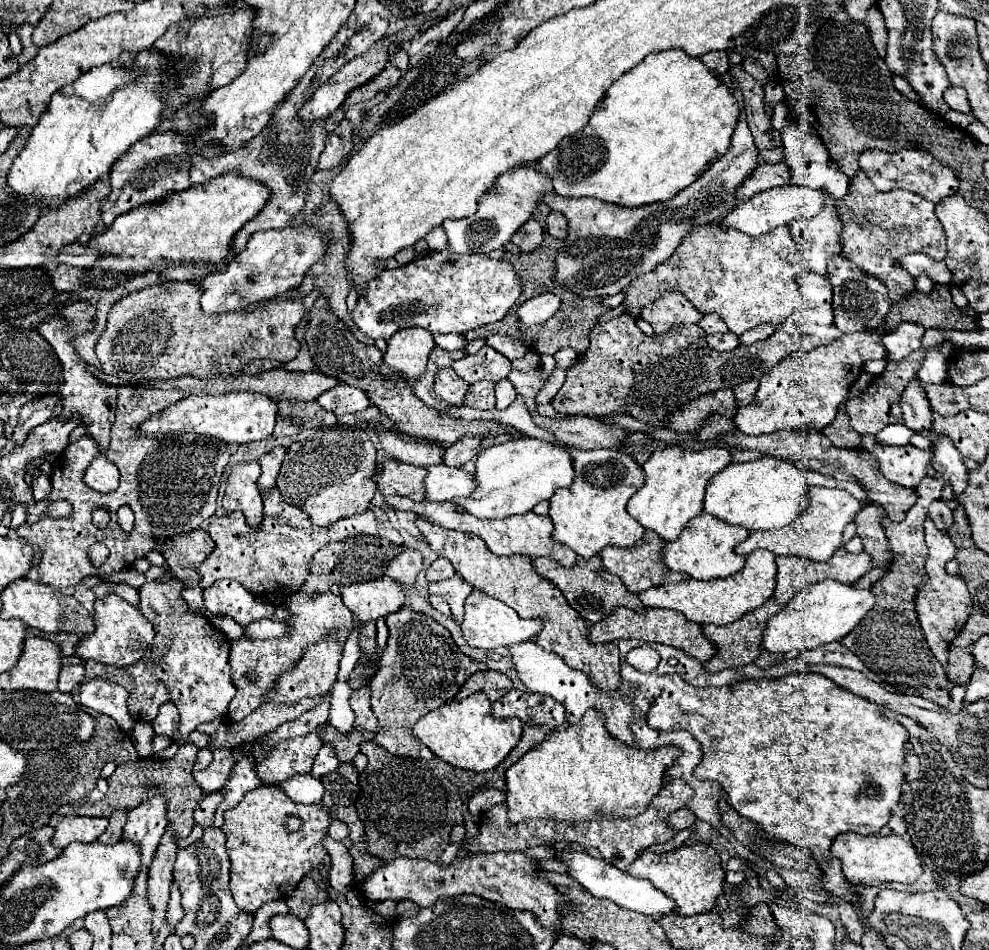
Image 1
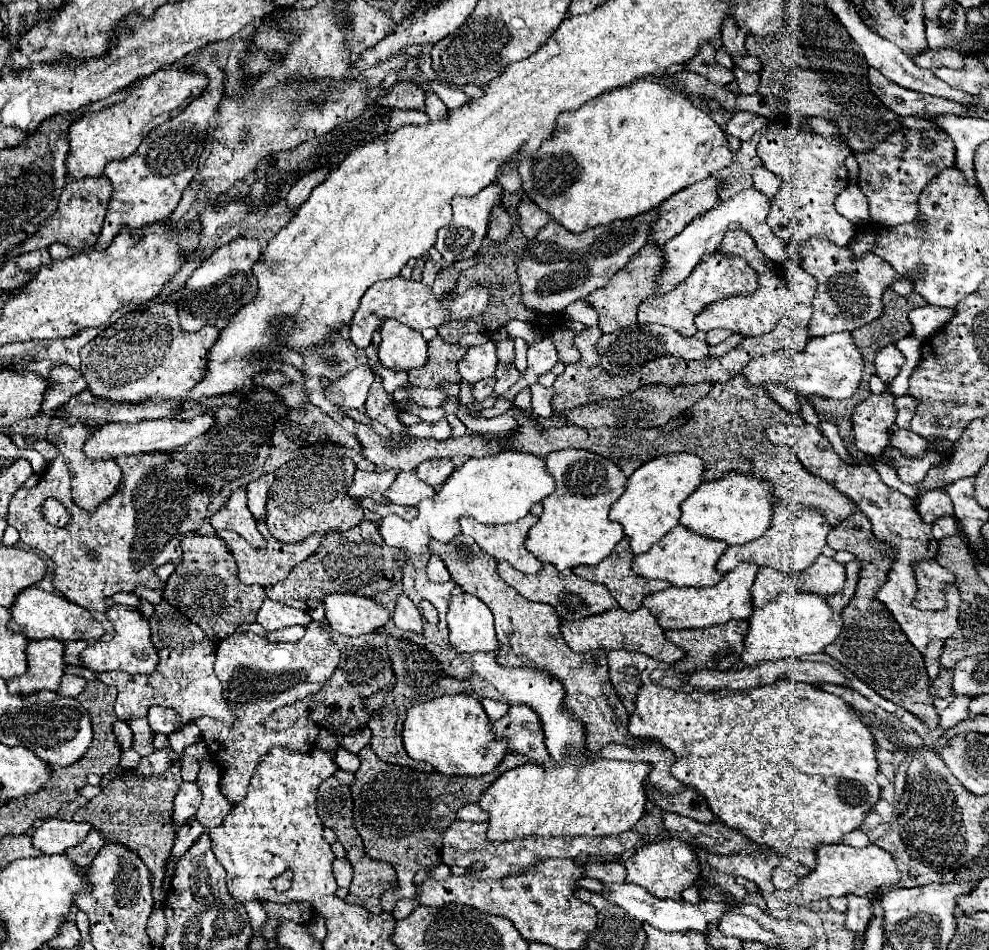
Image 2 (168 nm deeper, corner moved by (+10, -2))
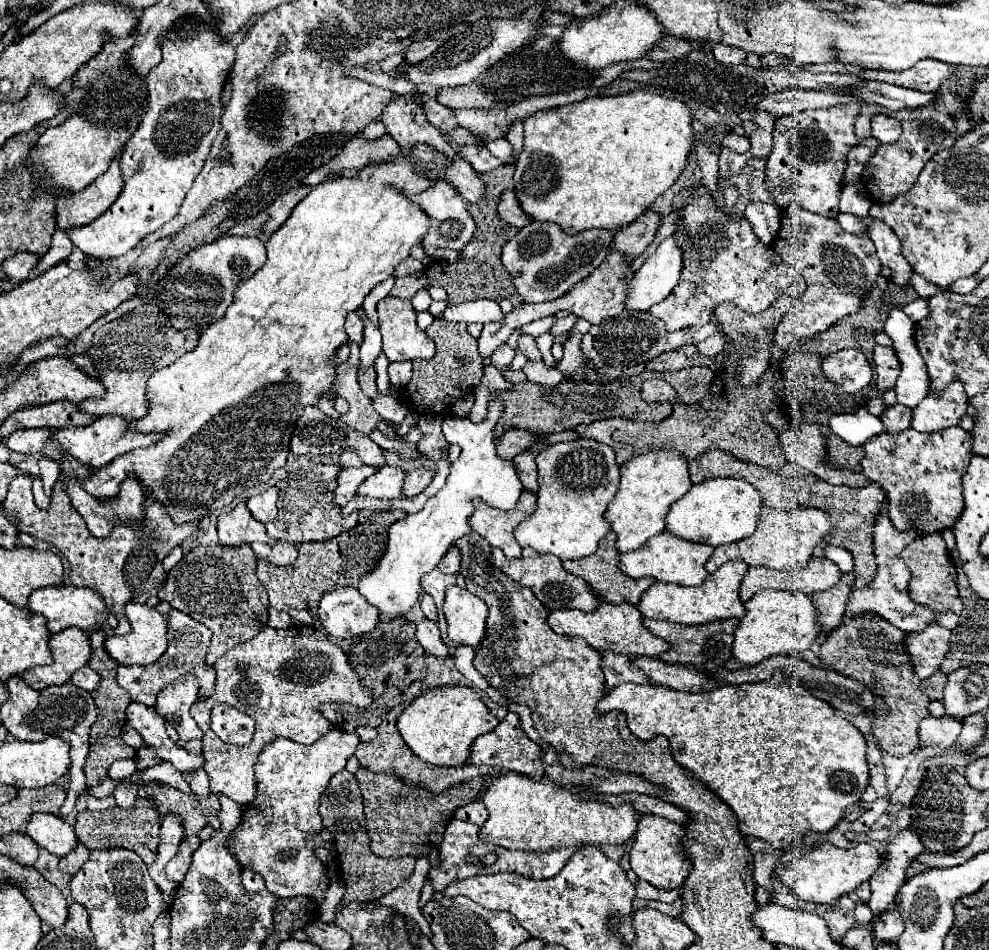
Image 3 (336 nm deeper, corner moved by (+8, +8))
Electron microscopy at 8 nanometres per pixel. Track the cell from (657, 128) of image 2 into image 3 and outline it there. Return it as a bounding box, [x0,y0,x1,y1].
[513,89,697,235]

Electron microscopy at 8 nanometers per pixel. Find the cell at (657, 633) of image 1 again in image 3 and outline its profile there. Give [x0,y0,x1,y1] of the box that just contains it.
[547,603,669,657]

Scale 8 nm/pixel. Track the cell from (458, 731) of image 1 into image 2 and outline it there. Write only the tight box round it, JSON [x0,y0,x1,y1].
[403,695,507,777]

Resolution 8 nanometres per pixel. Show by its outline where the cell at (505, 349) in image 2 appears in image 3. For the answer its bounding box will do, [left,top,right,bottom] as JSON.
[517,335,541,361]

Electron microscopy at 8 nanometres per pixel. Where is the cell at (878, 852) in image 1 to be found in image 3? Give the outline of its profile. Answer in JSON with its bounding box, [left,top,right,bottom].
[779,841,885,903]

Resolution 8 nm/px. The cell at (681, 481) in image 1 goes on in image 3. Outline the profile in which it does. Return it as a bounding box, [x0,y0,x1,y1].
[605,449,691,553]

